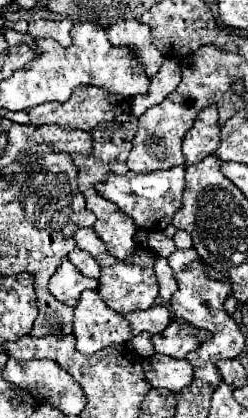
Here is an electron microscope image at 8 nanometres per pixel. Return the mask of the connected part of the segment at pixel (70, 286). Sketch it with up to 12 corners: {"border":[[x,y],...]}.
{"border":[[69,258],[49,280],[51,294],[75,306],[83,290],[97,288]]}

